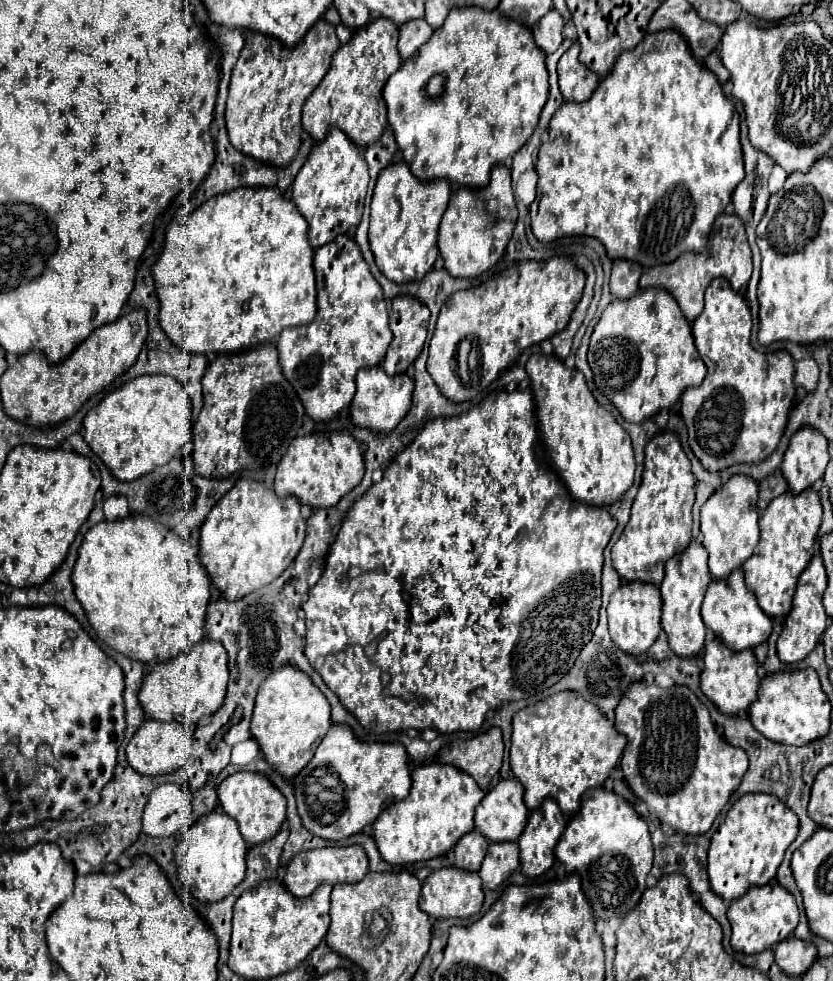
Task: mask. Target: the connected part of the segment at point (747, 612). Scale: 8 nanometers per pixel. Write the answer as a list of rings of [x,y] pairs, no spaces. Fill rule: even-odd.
[[[735,570],[735,572],[731,572],[731,576],[727,576],[723,580],[713,580],[709,584],[705,600],[703,600],[701,616],[703,616],[703,622],[707,624],[707,628],[711,628],[715,632],[715,636],[719,640],[723,640],[723,644],[735,652],[755,648],[755,646],[767,642],[767,638],[773,630],[771,618],[759,608],[755,594],[745,586],[741,570]]]

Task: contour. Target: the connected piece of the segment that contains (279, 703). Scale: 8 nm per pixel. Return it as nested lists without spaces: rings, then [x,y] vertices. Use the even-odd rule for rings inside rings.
[[[279,668],[259,686],[251,736],[257,740],[269,766],[273,766],[273,770],[283,778],[297,776],[309,764],[329,728],[331,716],[327,698],[299,668]]]

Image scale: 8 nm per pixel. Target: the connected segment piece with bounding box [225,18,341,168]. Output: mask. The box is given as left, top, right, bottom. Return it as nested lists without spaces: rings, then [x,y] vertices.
[[[323,18],[313,24],[295,48],[283,48],[283,44],[263,34],[247,38],[239,60],[233,66],[225,110],[229,140],[235,150],[275,168],[291,164],[301,146],[301,108],[327,74],[339,46],[335,28]]]

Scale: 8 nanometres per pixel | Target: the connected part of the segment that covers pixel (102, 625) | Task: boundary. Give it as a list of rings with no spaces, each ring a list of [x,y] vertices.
[[[131,514],[123,520],[103,520],[91,528],[79,548],[71,580],[75,596],[79,596],[97,636],[131,660],[165,662],[189,652],[205,638],[205,610],[211,596],[211,580],[199,562],[199,554],[187,540],[147,516]]]

